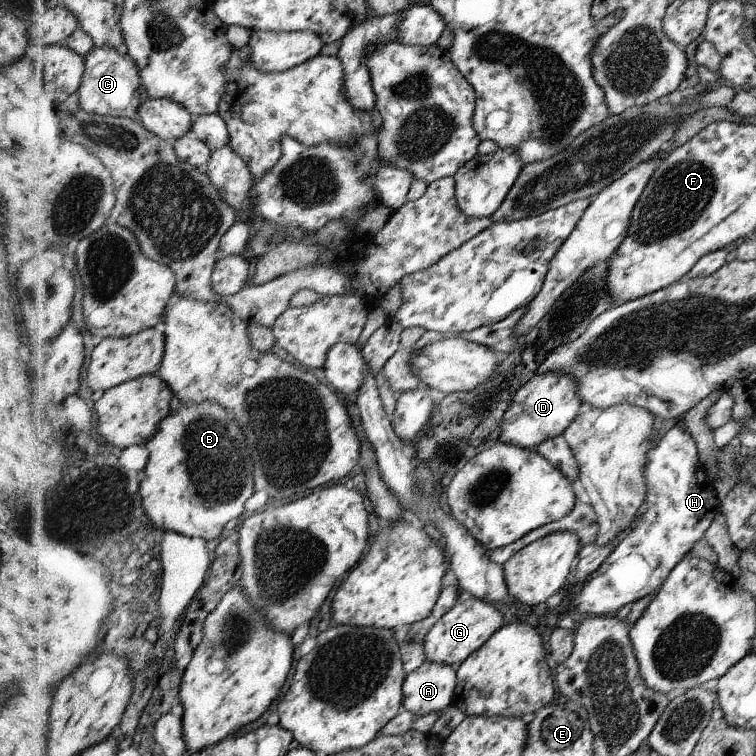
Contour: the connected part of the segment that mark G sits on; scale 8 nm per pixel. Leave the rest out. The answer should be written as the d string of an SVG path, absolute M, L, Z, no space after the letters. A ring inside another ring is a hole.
M469 595L468 598L462 597L426 633L426 661L460 666L504 626L504 619L495 607L480 599L470 600Z

